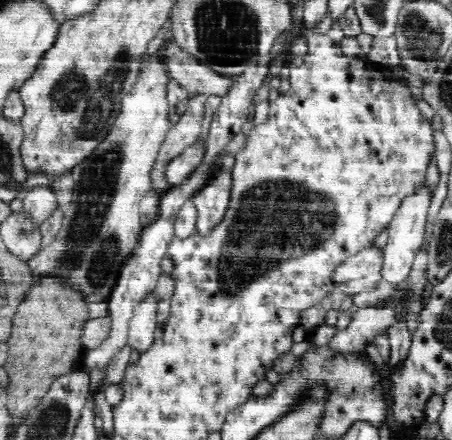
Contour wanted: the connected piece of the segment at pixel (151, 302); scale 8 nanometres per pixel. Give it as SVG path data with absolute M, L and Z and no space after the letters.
M151 294L139 305L135 306L135 313L129 322L129 337L127 344L139 352L139 356L148 352L148 349L158 338L156 326L156 307L158 300Z

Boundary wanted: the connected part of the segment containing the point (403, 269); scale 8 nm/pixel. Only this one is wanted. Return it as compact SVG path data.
M426 175L425 180L415 189L415 192L412 195L404 197L404 200L400 203L398 211L395 213L393 220L388 227L388 240L385 246L385 259L383 264L383 276L386 281L389 281L393 285L397 283L402 283L406 278L408 278L412 265L414 264L416 255L422 250L426 236L427 229L429 225L429 216L430 208L432 208L431 202L436 191L432 190L428 184L426 184Z

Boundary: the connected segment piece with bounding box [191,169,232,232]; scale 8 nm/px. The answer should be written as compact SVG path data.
M221 169L206 187L191 198L198 210L197 230L206 232L220 222L228 207L231 187L231 174Z

